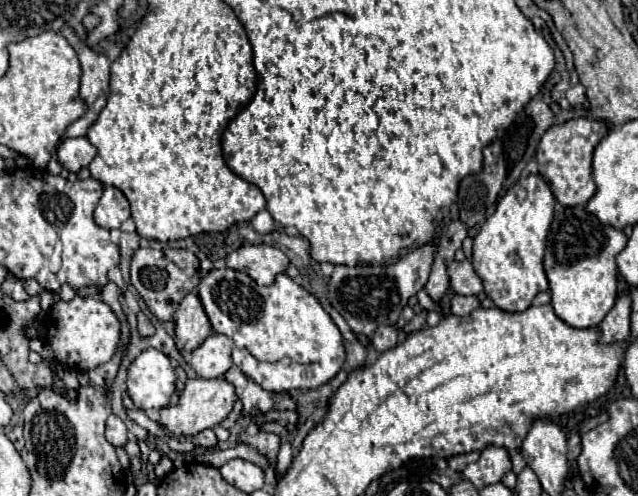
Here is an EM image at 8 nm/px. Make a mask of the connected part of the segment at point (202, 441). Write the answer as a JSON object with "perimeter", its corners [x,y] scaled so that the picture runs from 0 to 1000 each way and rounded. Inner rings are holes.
{"perimeter":[[[328,863],[328,867],[321,867],[321,871],[312,871],[309,879],[303,879],[299,883],[299,891],[306,895],[306,899],[312,899],[312,903],[337,903],[340,899],[340,883],[337,883],[337,875],[334,875],[334,867]]]}

